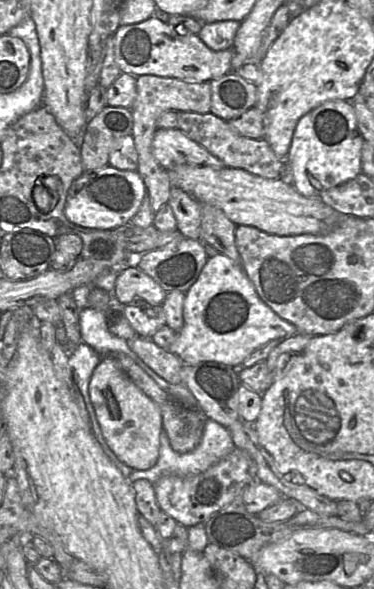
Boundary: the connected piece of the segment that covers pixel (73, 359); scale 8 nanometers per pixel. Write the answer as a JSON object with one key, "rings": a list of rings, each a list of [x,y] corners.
{"rings":[[[80,342],[77,346],[69,350],[68,363],[72,369],[74,382],[83,395],[84,404],[89,414],[89,422],[95,438],[97,439],[109,459],[121,471],[123,476],[128,478],[133,469],[121,462],[107,445],[102,435],[100,425],[97,421],[95,410],[89,395],[88,387],[90,378],[102,357],[103,356],[100,353],[96,352],[91,346],[89,346],[85,342]]]}

